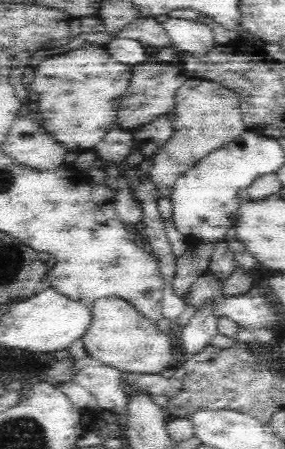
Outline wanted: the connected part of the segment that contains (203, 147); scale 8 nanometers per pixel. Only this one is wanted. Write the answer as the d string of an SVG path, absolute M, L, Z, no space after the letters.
M186 78L175 92L175 106L166 116L173 123L173 136L153 155L151 178L156 184L158 196L170 198L173 184L180 174L187 172L197 160L201 160L216 148L241 136L246 130L244 114L237 94L233 90L210 80Z

